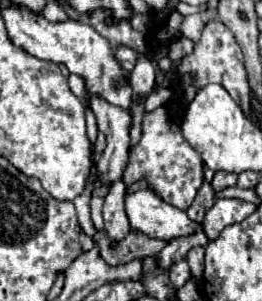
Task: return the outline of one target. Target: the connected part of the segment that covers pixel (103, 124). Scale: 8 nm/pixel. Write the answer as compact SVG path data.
M93 100L93 112L99 130L107 136L107 148L95 162L97 178L93 188L101 188L123 178L123 170L129 160L131 114L125 108L105 104L105 100Z

